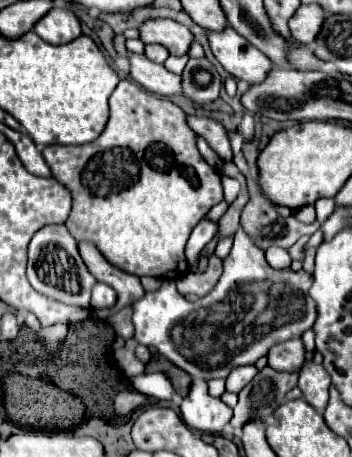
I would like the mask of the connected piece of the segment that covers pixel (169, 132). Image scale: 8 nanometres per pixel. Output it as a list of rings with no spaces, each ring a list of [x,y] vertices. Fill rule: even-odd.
[[[121,81],[117,85],[117,89],[113,91],[111,99],[109,99],[109,105],[111,105],[111,115],[109,115],[109,121],[105,125],[105,131],[93,141],[93,143],[85,143],[85,145],[49,145],[43,149],[43,157],[47,161],[47,165],[51,167],[53,171],[53,177],[71,191],[71,197],[73,197],[73,205],[71,205],[71,213],[69,213],[69,219],[65,221],[69,233],[75,237],[75,239],[89,239],[93,241],[99,251],[115,265],[115,267],[121,267],[123,271],[127,273],[135,273],[139,277],[143,275],[151,275],[151,277],[159,277],[159,279],[181,279],[187,275],[189,271],[189,265],[185,261],[185,243],[193,231],[193,227],[209,213],[209,209],[213,205],[217,205],[219,201],[223,201],[223,187],[221,187],[221,175],[201,157],[201,153],[197,151],[197,145],[195,145],[195,133],[189,129],[187,121],[185,121],[185,113],[183,109],[179,109],[175,103],[171,103],[169,99],[160,99],[153,93],[147,93],[145,89],[141,89],[137,83],[133,81]],[[145,129],[151,131],[151,141],[157,141],[161,147],[161,153],[163,155],[153,155],[153,157],[145,157]]]

